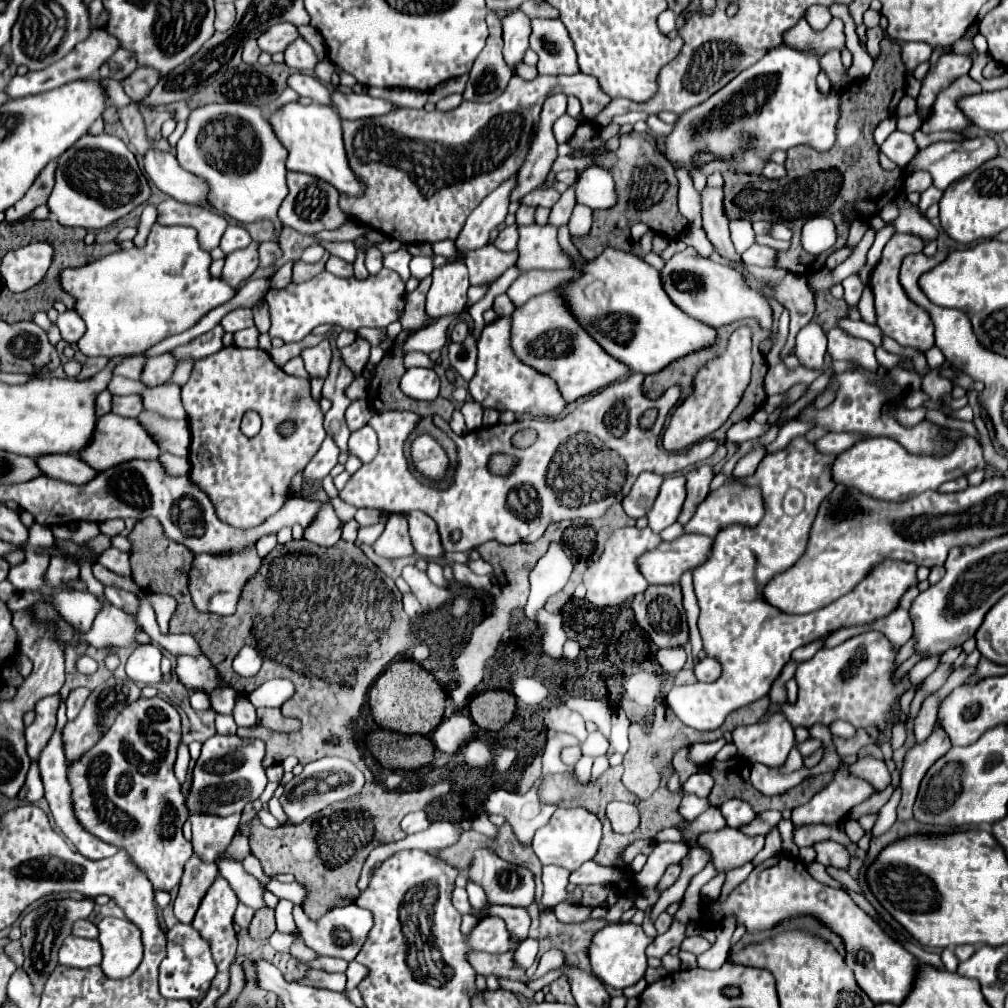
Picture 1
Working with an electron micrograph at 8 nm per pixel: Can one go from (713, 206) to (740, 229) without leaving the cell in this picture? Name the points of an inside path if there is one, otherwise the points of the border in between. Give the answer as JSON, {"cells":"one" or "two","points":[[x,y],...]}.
{"cells":"two","points":[[730,219],[730,237],[734,249],[736,250],[736,253],[740,255]]}

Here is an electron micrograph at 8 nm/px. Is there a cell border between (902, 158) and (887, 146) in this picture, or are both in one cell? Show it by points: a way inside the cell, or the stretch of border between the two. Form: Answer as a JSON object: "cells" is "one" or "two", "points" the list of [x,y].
{"cells":"one","points":[[893,155]]}

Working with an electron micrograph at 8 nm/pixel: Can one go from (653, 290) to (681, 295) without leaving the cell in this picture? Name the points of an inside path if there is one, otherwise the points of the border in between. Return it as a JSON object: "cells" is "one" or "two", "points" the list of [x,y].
{"cells":"two","points":[[660,271],[665,292],[683,312],[686,312],[694,319],[702,320],[708,325],[717,327]]}

